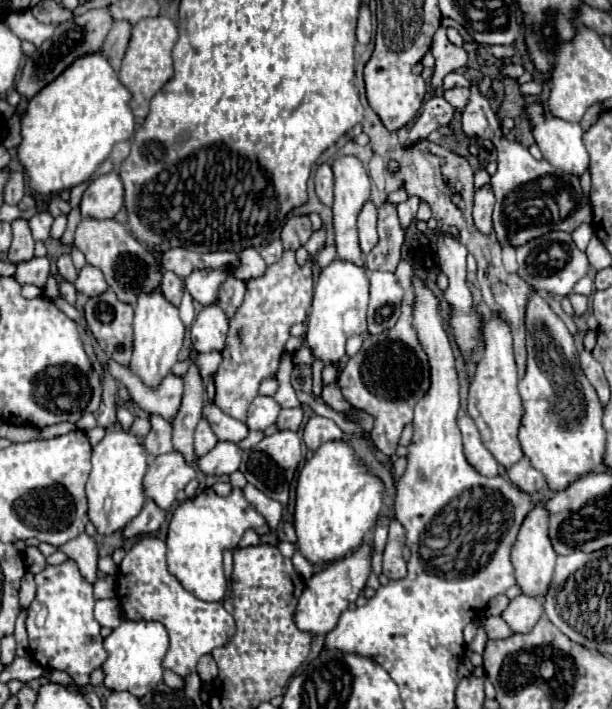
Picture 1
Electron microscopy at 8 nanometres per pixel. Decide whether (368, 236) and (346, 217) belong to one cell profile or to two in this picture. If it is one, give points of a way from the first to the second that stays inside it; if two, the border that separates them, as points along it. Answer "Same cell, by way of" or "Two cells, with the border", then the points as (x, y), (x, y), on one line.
Two cells, with the border (365, 256), (359, 244), (357, 220), (359, 214), (362, 212), (362, 209), (364, 208), (364, 205), (370, 200)

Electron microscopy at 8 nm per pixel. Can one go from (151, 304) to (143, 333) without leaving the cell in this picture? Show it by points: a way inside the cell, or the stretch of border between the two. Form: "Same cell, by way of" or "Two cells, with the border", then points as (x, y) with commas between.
Same cell, by way of (148, 332)

